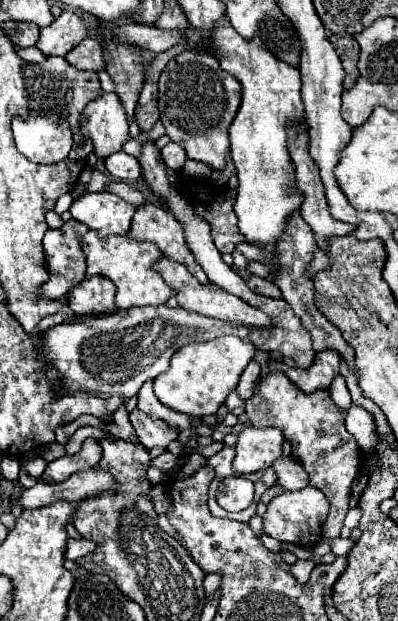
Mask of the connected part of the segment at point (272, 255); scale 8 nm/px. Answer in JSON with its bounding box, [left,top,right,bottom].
[219,21,305,279]

